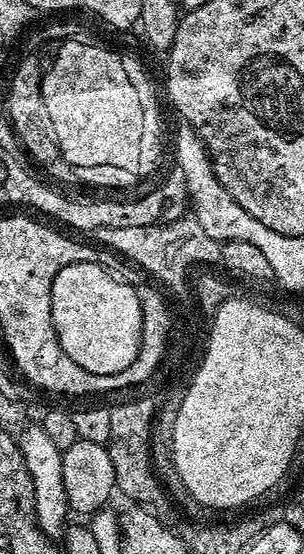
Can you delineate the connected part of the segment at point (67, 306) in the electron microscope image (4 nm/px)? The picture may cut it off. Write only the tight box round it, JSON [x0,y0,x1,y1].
[52,262,144,374]

